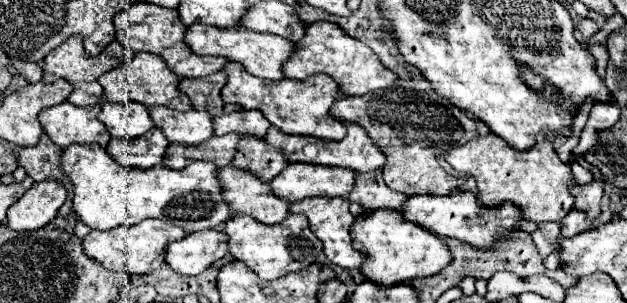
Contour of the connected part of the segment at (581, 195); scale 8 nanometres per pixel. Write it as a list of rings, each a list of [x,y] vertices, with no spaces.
[[[592,180],[590,184],[576,184],[572,188],[572,196],[576,198],[576,208],[584,210],[590,220],[596,220],[600,214],[600,200],[604,192],[604,180]]]

